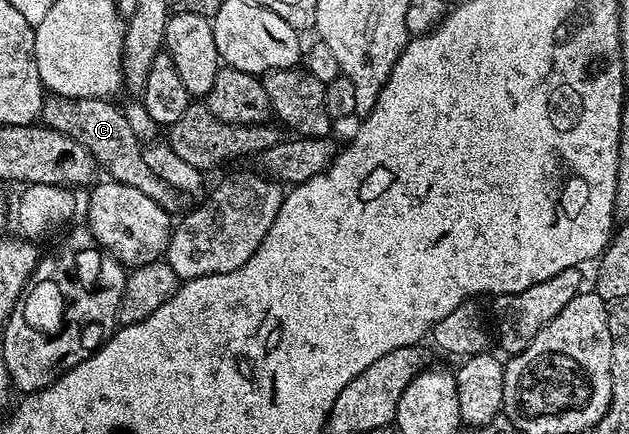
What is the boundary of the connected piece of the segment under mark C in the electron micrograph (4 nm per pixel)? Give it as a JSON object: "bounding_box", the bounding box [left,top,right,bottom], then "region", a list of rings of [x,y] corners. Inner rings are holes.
{"bounding_box":[40,95,185,215],"region":[[[48,95],[44,98],[40,116],[47,128],[58,131],[62,135],[70,135],[70,139],[74,139],[80,144],[92,157],[93,162],[99,168],[101,165],[108,172],[105,174],[111,180],[142,191],[142,195],[154,199],[154,203],[158,203],[158,207],[162,207],[169,215],[179,214],[185,208],[185,194],[179,193],[168,183],[162,183],[162,179],[158,179],[158,175],[154,175],[154,171],[150,171],[150,167],[146,167],[142,142],[134,135],[130,123],[126,123],[125,110],[112,104],[116,103],[101,97],[74,99],[73,97]]]}

